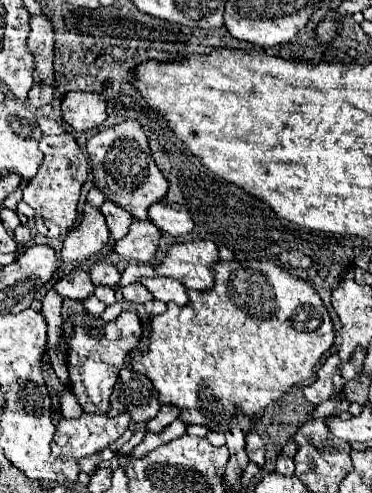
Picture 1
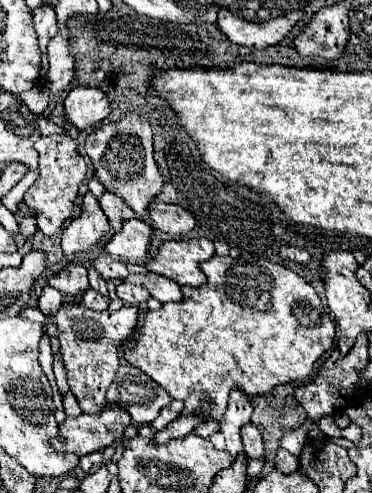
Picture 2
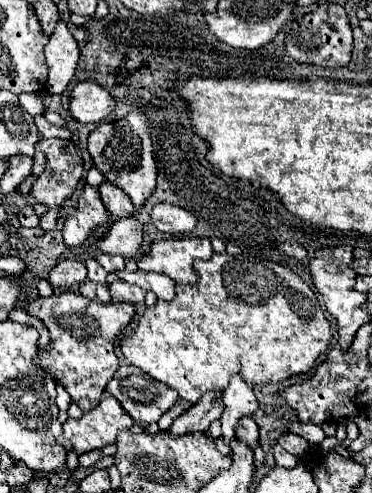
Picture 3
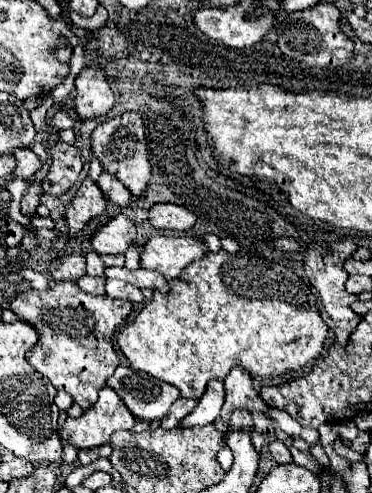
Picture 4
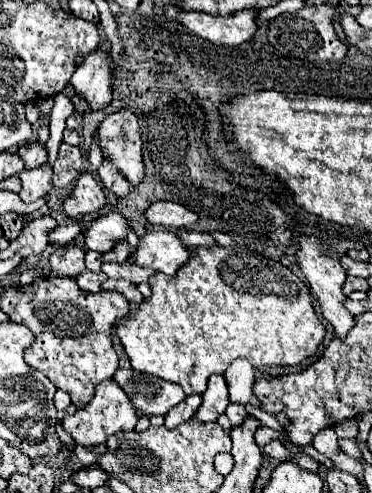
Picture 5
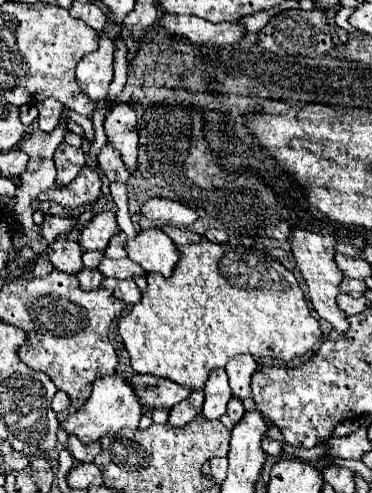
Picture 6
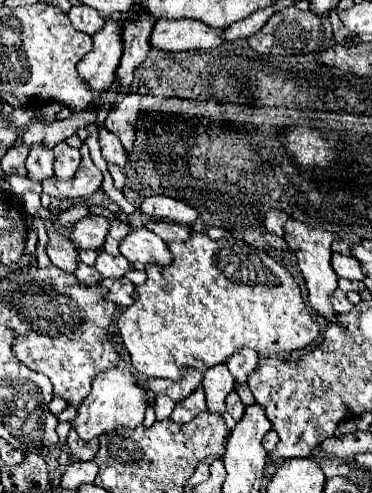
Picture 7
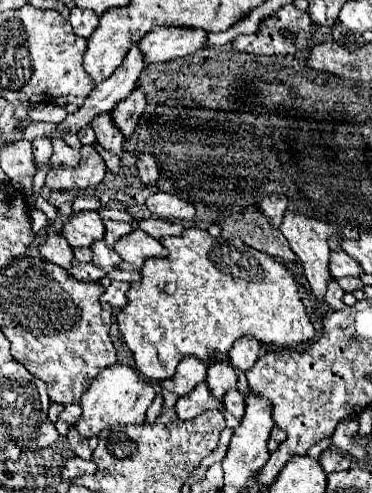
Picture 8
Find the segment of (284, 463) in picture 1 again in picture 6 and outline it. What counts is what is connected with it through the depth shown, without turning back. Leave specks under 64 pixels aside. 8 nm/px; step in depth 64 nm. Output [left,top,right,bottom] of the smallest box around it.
[262,436,282,458]

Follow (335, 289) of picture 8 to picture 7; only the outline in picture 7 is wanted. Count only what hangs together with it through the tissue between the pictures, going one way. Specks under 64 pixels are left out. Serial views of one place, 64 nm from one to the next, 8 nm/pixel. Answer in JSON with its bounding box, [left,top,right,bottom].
[330,288,354,314]

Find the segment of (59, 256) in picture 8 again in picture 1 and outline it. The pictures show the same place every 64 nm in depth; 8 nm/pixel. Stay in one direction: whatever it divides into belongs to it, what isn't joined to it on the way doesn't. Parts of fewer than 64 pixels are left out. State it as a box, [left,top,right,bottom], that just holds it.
[54,268,94,300]

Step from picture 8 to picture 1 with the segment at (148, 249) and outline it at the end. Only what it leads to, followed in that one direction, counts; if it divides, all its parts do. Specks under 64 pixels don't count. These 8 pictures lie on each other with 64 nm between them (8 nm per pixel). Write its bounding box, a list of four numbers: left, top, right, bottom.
[154,240,218,290]

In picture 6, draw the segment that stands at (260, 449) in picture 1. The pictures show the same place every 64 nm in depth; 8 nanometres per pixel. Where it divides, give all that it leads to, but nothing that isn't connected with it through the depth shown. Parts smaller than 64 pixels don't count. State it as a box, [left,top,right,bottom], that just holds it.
[228,396,244,422]

